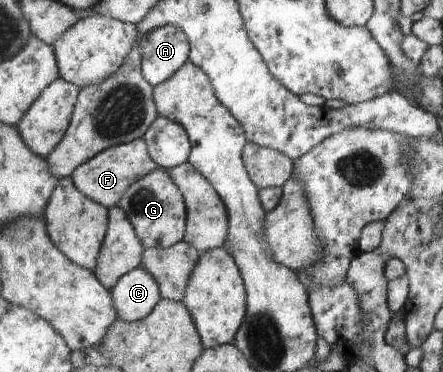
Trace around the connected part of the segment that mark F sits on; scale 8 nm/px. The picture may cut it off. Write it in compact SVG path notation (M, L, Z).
M138 138L130 143L123 143L111 147L97 155L94 159L87 161L72 175L75 186L89 199L101 203L107 210L119 206L119 201L127 194L127 191L143 177L147 177L158 169L153 157L147 148L144 138Z

